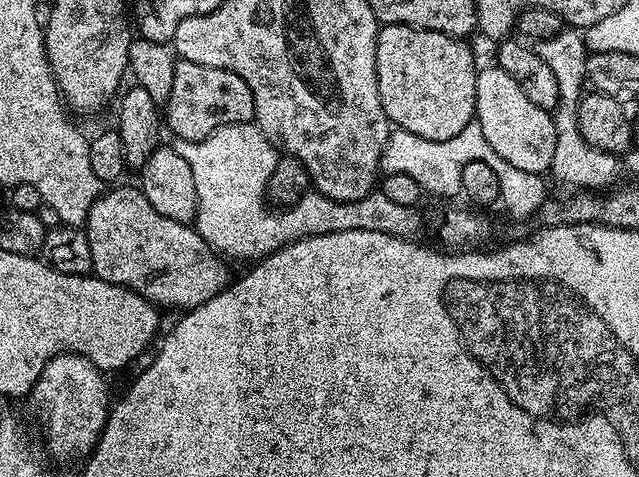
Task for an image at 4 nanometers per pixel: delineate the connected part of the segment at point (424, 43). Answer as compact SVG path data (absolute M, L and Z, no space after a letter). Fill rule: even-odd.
M382 25L378 31L378 42L376 43L376 79L380 91L380 103L384 107L386 117L390 120L391 126L412 131L412 135L420 135L420 139L432 139L443 141L452 139L468 127L468 123L475 120L474 108L476 107L476 79L478 78L479 66L474 65L474 53L466 46L467 42L461 37L449 37L440 31L428 31L427 29L413 29L407 25Z

